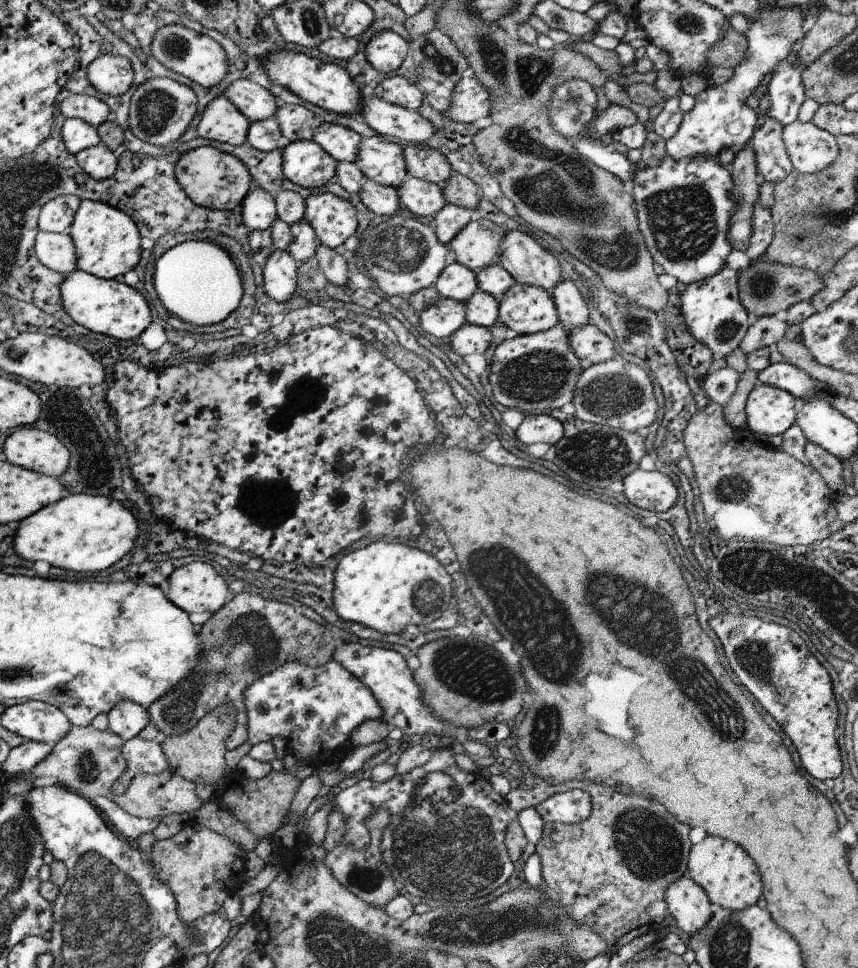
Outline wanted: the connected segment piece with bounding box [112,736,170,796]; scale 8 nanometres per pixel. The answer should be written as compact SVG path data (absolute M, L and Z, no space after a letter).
M132 737L124 744L123 754L127 762L126 770L112 784L112 793L118 796L124 794L138 773L158 774L163 770L170 770L163 747L152 739Z

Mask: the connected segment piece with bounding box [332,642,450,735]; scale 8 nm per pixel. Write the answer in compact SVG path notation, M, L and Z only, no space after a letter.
M344 642L344 646L333 651L332 660L340 663L340 666L351 671L356 678L361 679L372 691L378 705L383 709L381 718L386 721L390 728L400 728L403 734L440 734L442 730L448 730L449 723L437 719L431 711L422 704L421 690L412 676L412 671L406 665L407 658L396 650L390 648L378 648L363 646L358 642Z

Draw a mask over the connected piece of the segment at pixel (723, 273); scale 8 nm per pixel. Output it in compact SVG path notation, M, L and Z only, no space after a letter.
M726 266L710 278L681 288L681 300L678 305L688 332L712 351L714 359L726 359L731 355L740 346L750 326L749 314L739 299L738 277L738 272Z

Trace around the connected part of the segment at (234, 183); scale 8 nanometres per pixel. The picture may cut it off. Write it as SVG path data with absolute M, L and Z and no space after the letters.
M200 146L182 152L182 157L175 166L175 172L179 185L192 202L199 207L215 211L240 208L243 198L254 185L251 171L241 159L211 146Z

